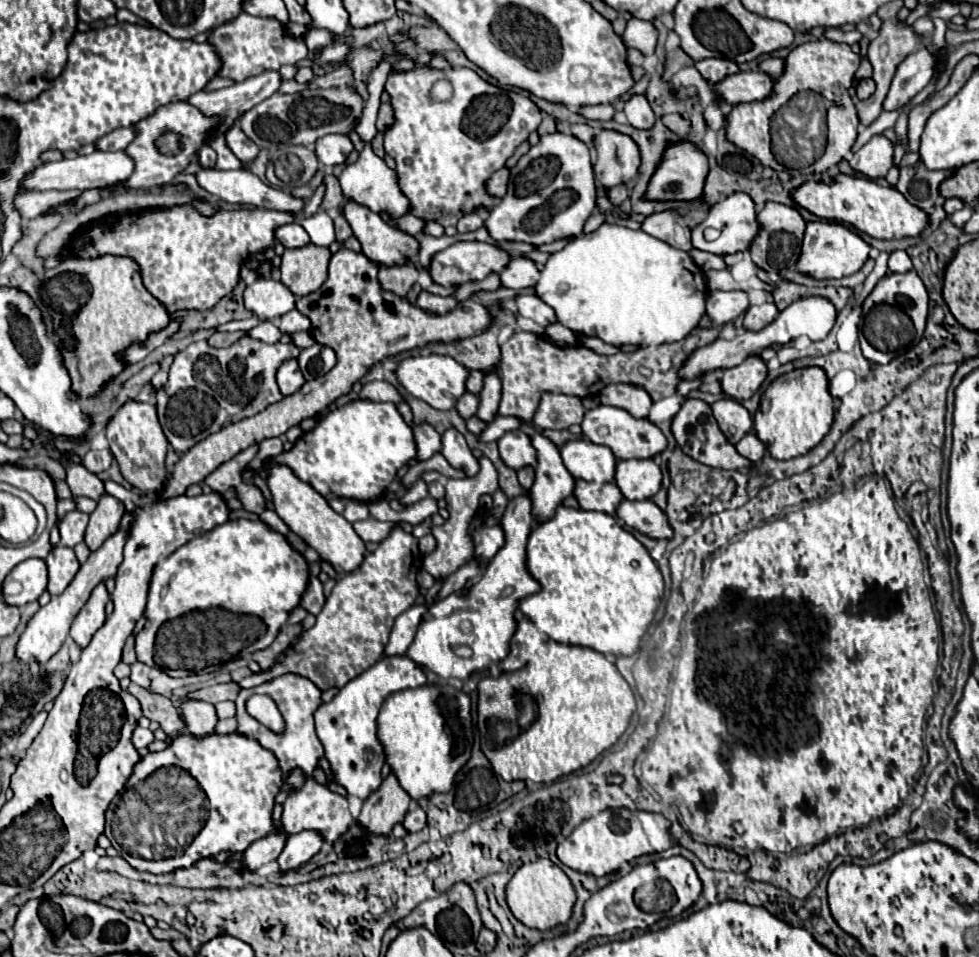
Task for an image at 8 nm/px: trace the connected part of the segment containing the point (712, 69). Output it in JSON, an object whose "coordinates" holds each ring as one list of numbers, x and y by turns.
{"coordinates":[[703,59,703,61,697,61,695,67,709,85,715,85,715,83,723,81,725,77,739,71,739,67,735,63,731,63,729,59]]}

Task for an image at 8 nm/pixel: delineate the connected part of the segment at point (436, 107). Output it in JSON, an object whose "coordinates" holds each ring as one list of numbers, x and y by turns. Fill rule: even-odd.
{"coordinates":[[419,63,407,71,391,69,385,91,389,93,389,103,393,107,393,125,385,131,385,153,397,163,399,187,409,199,409,211,425,221,437,221,443,227,455,225,463,215,475,211,479,205,487,209,493,207,493,199,483,191,487,175,501,169,513,151,541,123,541,111,529,97,491,85,471,69,435,69],[441,79,453,85,453,97,445,103,431,103,429,89]]}

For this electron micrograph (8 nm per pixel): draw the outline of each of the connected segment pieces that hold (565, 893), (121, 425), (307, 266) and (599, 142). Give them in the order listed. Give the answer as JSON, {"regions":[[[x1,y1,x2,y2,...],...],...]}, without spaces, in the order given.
{"regions":[[[537,859,533,863,521,865,507,883,505,895,511,913,527,927,541,931,551,929,557,923,565,923,571,917,571,909,575,905,575,891,571,887,571,881,561,871,561,867,557,867,549,859]],[[125,401,107,423,107,441,111,447,111,453,115,455,123,477,137,489,143,489,147,495,151,491,159,491,163,487,163,475,167,475,165,469,165,453,167,453,167,439,163,435,163,429,157,419,157,409,151,403,139,403,139,401]],[[313,243,297,249,285,249,281,257,281,281,297,297,309,295,325,283,329,259,331,251]],[[603,129,595,135,593,147,597,151,597,161,593,165,595,179,611,189,619,183,629,183,635,179,641,163,637,143,619,131]]]}

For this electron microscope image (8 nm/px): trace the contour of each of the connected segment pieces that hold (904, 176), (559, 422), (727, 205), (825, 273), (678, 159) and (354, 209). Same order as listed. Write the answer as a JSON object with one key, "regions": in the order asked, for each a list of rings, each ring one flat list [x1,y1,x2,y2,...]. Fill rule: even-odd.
{"regions":[[[921,161,911,167,901,167,899,183,895,189,905,199,937,199,939,185,953,175,951,171,929,171]],[[543,393,539,409,533,417,533,425,539,429,569,429,581,423,585,407,579,397]],[[733,193,725,199,721,199,719,203,715,203,709,209,707,219,693,229,693,247,699,249,699,251,707,251,707,253,725,257,725,255,733,255,733,253,739,253,739,251,747,251,757,235,759,235,759,223,757,223,757,209,755,209,753,199,747,193],[707,227,721,229,721,237,717,241,705,241,703,231]],[[811,221,807,223,807,235,803,239,803,255,799,257,797,271,807,273,815,279,839,279,857,273,863,263,869,259,871,245,865,243,857,233,847,229,841,223,829,221]],[[675,143,667,147,659,171,651,177,647,197,691,201,701,195,707,171,707,157,693,143]],[[353,199,345,201,343,215,361,241,363,253,379,265,407,263,409,255,419,251,419,243,411,235,391,229,377,213]]]}

